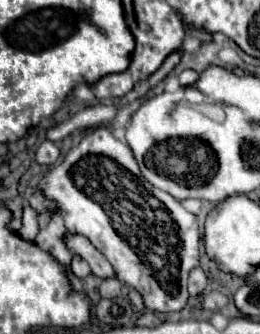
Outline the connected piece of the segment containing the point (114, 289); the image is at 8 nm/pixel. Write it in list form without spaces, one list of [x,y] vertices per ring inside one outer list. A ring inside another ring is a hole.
[[[116,278],[102,280],[102,284],[100,284],[100,296],[102,298],[118,298],[120,296],[120,282]]]

